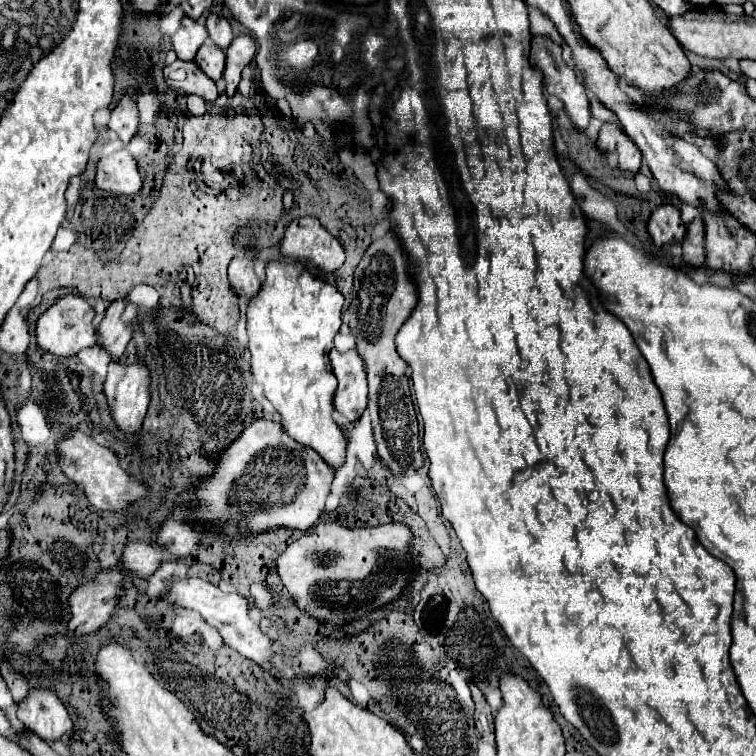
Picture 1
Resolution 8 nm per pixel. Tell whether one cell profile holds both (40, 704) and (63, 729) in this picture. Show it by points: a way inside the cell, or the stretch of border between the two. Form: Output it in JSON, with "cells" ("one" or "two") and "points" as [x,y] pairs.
{"cells":"one","points":[[35,699],[46,701]]}

